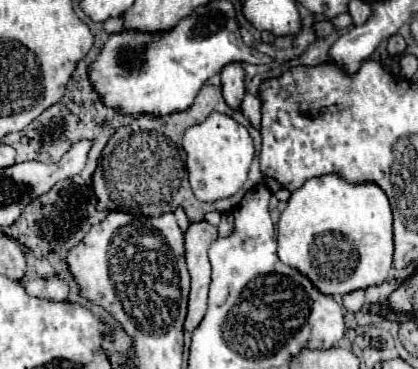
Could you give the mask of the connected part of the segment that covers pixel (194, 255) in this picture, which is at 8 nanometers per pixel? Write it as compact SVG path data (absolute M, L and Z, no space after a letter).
M207 221L191 223L185 235L185 259L191 275L191 293L189 293L189 311L185 319L185 331L193 331L205 311L207 311L207 289L211 281L211 265L207 251L211 243L217 239L217 227Z

